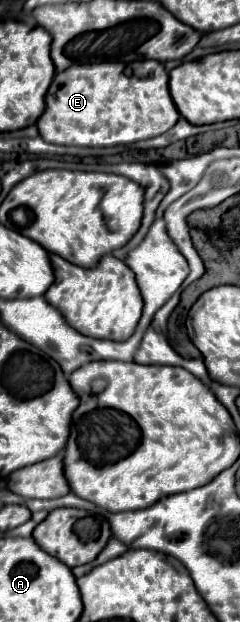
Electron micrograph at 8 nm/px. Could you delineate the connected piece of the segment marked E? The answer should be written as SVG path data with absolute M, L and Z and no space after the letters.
M147 58L135 62L103 60L103 62L73 64L71 68L55 74L45 102L47 108L43 112L43 118L39 118L37 122L39 134L43 126L43 140L47 140L49 144L63 144L63 146L133 144L167 132L179 120L175 102L169 96L169 72L161 62Z

